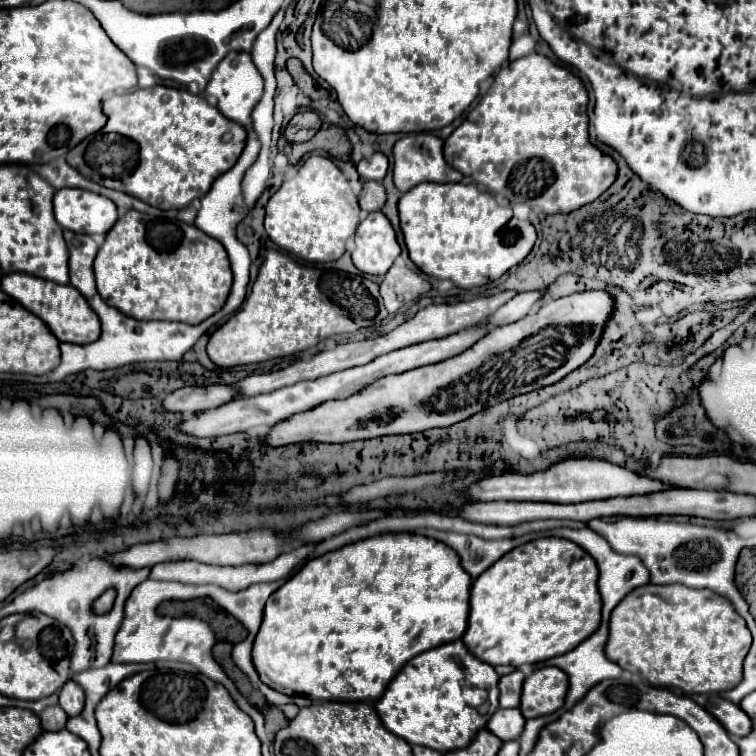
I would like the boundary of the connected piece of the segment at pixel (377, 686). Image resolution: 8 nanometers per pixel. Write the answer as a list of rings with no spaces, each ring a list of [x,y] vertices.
[[[383,534],[373,536],[367,540],[359,540],[355,544],[347,544],[335,552],[329,552],[325,556],[309,560],[293,578],[289,578],[277,592],[273,592],[267,600],[261,628],[253,642],[253,666],[261,678],[263,684],[277,692],[291,694],[309,694],[311,698],[319,700],[345,700],[345,702],[363,702],[363,700],[379,700],[389,682],[395,678],[397,670],[417,654],[443,646],[447,642],[459,640],[467,628],[467,614],[469,614],[469,588],[471,580],[461,570],[461,562],[457,562],[457,554],[449,550],[443,542],[437,542],[433,538],[417,536],[417,534]]]

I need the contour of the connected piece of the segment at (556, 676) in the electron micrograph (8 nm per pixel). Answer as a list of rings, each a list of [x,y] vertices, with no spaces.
[[[539,668],[535,670],[523,684],[521,694],[521,712],[525,718],[537,718],[545,714],[553,714],[563,706],[567,692],[567,674],[559,668]]]

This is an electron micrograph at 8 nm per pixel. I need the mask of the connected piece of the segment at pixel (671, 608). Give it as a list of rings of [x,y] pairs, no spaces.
[[[645,584],[631,590],[611,612],[605,654],[611,662],[617,662],[623,670],[641,674],[653,686],[675,686],[685,694],[715,694],[731,690],[741,682],[741,666],[749,646],[749,628],[727,598],[713,590],[695,590],[683,584]]]

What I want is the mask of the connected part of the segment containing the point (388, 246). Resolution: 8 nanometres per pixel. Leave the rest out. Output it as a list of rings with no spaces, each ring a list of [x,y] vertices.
[[[371,212],[357,228],[357,234],[355,234],[355,250],[353,250],[353,264],[367,272],[367,274],[375,274],[375,276],[381,276],[381,274],[387,274],[387,270],[391,268],[393,260],[401,254],[401,248],[399,248],[399,242],[397,242],[397,236],[395,236],[395,230],[391,226],[391,222],[387,220],[387,216],[383,212]]]

